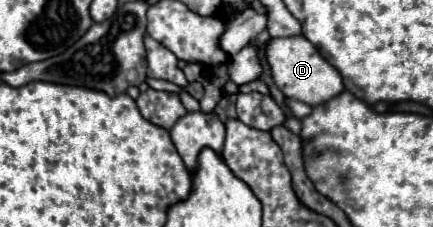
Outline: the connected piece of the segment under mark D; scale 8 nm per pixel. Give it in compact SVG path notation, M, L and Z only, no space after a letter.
M304 36L270 38L268 46L266 46L266 62L270 66L270 72L272 72L276 86L284 92L284 96L300 100L308 106L324 104L344 90L340 72L334 66L330 66L320 56L316 46L312 46L312 42L308 42Z

